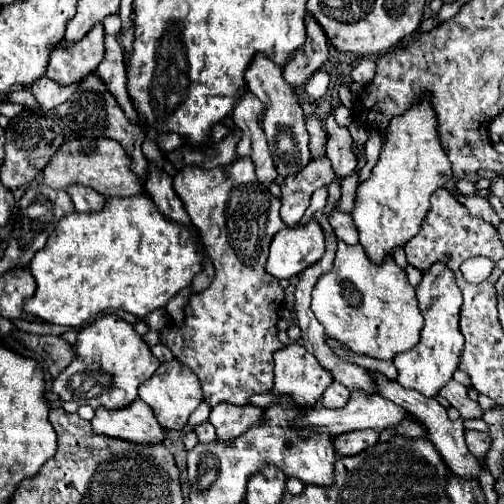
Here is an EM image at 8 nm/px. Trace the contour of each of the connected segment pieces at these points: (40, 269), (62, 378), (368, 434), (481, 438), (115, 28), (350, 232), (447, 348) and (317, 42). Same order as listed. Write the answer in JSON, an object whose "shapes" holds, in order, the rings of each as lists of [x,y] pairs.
{"shapes":[[[[138,194],[130,198],[108,198],[104,212],[98,214],[68,214],[60,218],[56,230],[48,238],[46,246],[34,254],[30,262],[36,278],[36,294],[24,302],[24,314],[38,318],[40,322],[80,328],[84,322],[110,310],[124,310],[136,318],[144,318],[156,308],[192,284],[192,278],[202,270],[198,232],[182,228],[170,222],[156,210],[150,196]]],[[[104,314],[78,330],[74,360],[52,380],[50,392],[60,400],[74,400],[80,406],[88,404],[94,410],[102,406],[106,410],[120,410],[138,398],[138,386],[146,382],[158,366],[160,362],[152,356],[148,344],[134,332],[132,324],[114,314]]],[[[354,430],[336,436],[334,446],[336,446],[336,454],[352,456],[352,454],[360,454],[368,446],[374,446],[376,440],[378,440],[378,430]]],[[[464,430],[464,436],[466,436],[466,446],[474,456],[482,458],[488,452],[490,434],[484,434],[484,432],[478,432],[478,430]]],[[[114,14],[114,16],[108,16],[104,18],[104,28],[106,28],[106,34],[112,34],[112,36],[118,36],[120,30],[122,30],[122,24],[120,24],[120,16]]],[[[334,210],[330,216],[330,224],[334,226],[334,234],[338,240],[342,240],[346,244],[358,244],[358,230],[356,230],[350,214]]],[[[440,262],[434,264],[424,274],[420,286],[416,288],[416,294],[418,294],[418,308],[424,316],[424,328],[420,342],[412,350],[406,350],[394,358],[394,366],[398,370],[396,382],[404,388],[418,390],[424,396],[436,398],[440,388],[452,380],[452,374],[460,364],[460,354],[464,346],[464,336],[458,328],[462,294],[454,282],[454,274],[446,268],[446,264]]],[[[306,16],[306,44],[296,50],[294,58],[284,68],[284,78],[296,88],[304,84],[328,58],[328,38],[324,36],[324,30],[314,22],[310,16]]]]}

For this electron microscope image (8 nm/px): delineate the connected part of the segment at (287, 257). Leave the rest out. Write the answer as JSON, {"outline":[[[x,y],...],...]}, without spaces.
{"outline":[[[312,216],[306,226],[278,232],[270,244],[266,270],[276,278],[292,278],[324,256],[324,232]]]}

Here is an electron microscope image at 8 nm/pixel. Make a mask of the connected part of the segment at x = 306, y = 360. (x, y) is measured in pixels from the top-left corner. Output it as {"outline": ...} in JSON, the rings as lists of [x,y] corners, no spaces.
{"outline":[[[290,344],[274,354],[274,386],[268,394],[252,396],[252,404],[268,408],[278,404],[278,398],[290,398],[290,402],[298,408],[312,408],[320,402],[324,390],[332,384],[332,376],[316,362],[316,358],[300,344]]]}

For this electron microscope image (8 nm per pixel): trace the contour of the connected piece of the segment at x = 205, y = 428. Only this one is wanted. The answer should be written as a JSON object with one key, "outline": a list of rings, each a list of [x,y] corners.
{"outline":[[[210,422],[196,426],[196,434],[198,434],[200,442],[214,442],[216,440],[216,432],[214,432],[214,426]]]}

